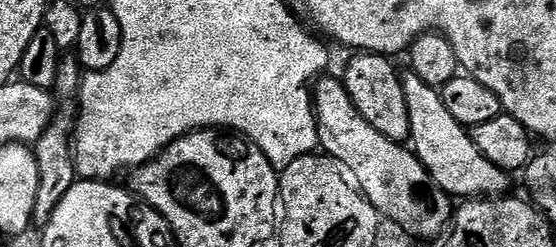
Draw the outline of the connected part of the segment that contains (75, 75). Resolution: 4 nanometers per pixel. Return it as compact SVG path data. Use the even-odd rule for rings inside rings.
M63 57L60 69L56 69L56 81L52 88L53 94L66 104L57 108L56 114L50 123L43 129L42 135L33 144L32 150L36 157L36 165L40 169L40 189L36 189L36 209L32 220L35 228L41 229L48 225L56 205L64 201L64 193L72 189L72 185L79 178L78 170L74 168L74 145L72 140L76 135L76 107L70 102L79 98L82 90L82 64L74 57Z

